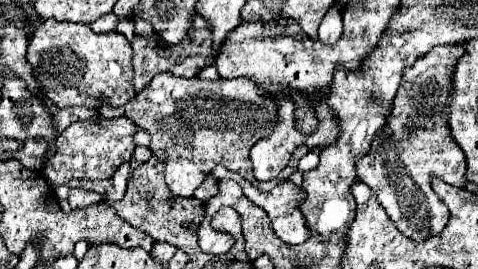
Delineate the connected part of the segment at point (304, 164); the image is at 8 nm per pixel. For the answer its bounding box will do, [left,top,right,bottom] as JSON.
[299,150,319,172]

